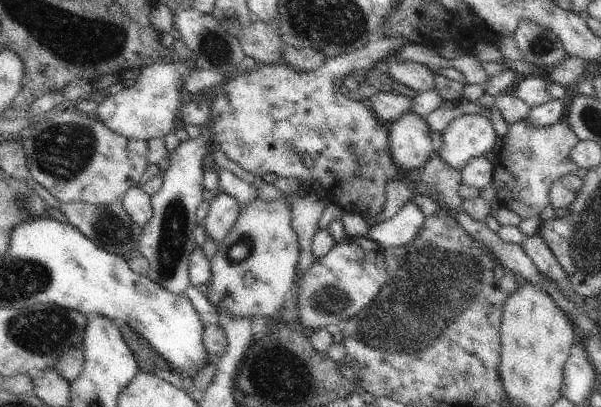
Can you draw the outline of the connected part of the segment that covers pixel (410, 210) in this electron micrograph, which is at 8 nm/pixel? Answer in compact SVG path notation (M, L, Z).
M408 202L396 215L381 223L376 223L369 237L379 243L383 251L410 243L423 226L425 216L420 208Z

